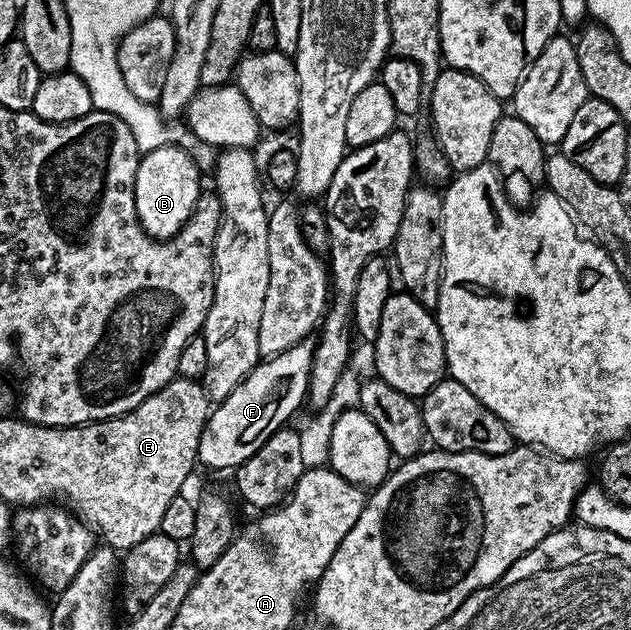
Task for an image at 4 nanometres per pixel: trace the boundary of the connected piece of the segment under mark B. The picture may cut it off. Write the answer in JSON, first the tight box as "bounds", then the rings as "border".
{"bounds":[134,145,202,239],"border":[[[165,145],[147,152],[140,164],[134,167],[134,190],[136,193],[136,212],[142,229],[152,239],[169,239],[174,237],[186,225],[198,197],[202,193],[200,187],[200,171],[196,163],[180,147]]]}

